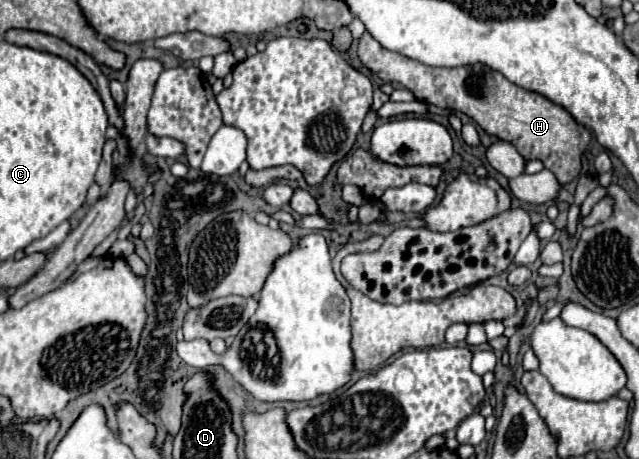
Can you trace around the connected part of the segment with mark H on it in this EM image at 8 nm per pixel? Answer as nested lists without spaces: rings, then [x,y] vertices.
[[[369,33],[361,37],[357,53],[361,63],[369,67],[375,75],[379,75],[383,81],[397,81],[421,101],[427,101],[441,109],[451,109],[469,115],[489,135],[513,143],[523,159],[543,161],[543,165],[553,171],[563,185],[579,175],[581,155],[591,141],[591,131],[579,125],[565,107],[551,103],[547,97],[513,85],[501,73],[481,63],[455,69],[423,65],[415,59],[381,47]]]

